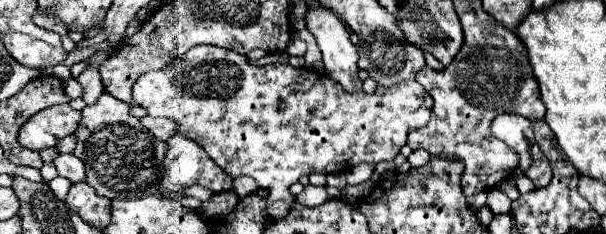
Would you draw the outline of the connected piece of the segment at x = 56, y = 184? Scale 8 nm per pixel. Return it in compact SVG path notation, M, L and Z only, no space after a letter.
M54 177L50 183L50 189L64 201L66 195L68 195L68 189L70 189L70 181L68 179L62 179L62 177Z

